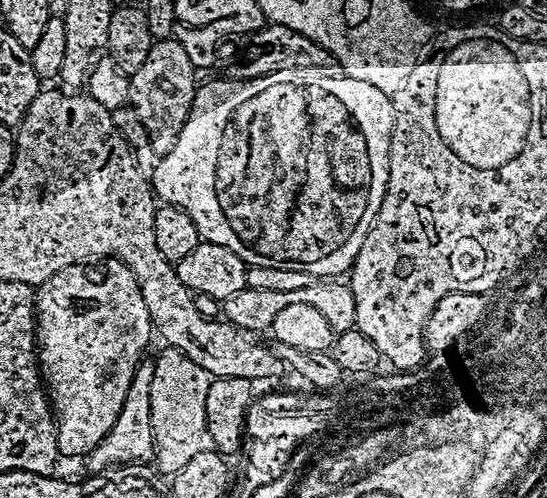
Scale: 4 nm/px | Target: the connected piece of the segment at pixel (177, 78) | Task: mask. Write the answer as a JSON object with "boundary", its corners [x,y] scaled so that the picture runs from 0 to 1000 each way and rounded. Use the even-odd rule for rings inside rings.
{"boundary":[[[320,76],[289,80],[269,108],[269,124],[236,155],[236,209],[254,229],[254,245],[269,253],[269,277],[287,315],[303,313],[327,277],[327,261],[346,235],[353,193],[360,187],[362,163],[353,163],[356,139],[342,100]]]}

